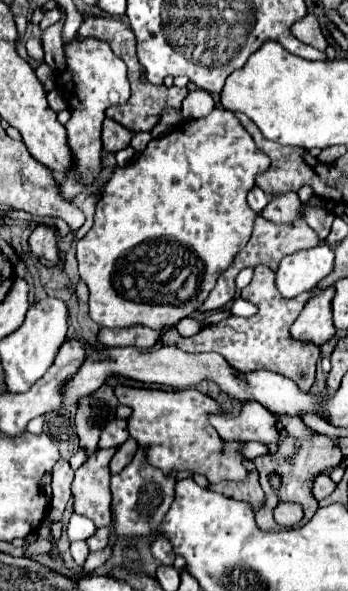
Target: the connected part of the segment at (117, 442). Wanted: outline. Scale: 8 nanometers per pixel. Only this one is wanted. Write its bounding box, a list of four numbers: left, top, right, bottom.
[101,418,127,448]

